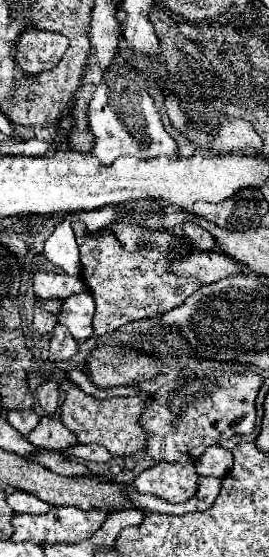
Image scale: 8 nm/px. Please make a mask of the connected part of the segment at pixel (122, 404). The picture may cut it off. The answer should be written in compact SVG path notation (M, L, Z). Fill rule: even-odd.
M65 381L63 389L67 393L67 399L61 407L61 421L67 425L71 433L77 435L79 443L99 443L107 447L107 451L113 457L127 457L131 453L145 449L147 435L139 425L139 415L145 407L141 397L113 397L113 399L99 401L91 395L85 395L71 381Z

